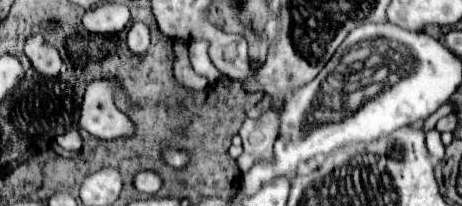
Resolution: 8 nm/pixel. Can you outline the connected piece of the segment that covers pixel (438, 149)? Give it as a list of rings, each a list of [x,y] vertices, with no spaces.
[[[430,129],[426,133],[426,145],[428,145],[428,151],[432,155],[432,161],[438,163],[444,157],[444,145],[442,145],[442,139],[440,139],[440,131]]]

